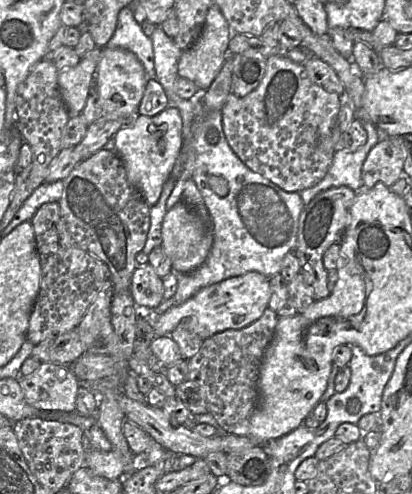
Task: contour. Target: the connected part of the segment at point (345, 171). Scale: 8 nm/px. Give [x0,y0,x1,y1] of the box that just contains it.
[300,117,384,205]

